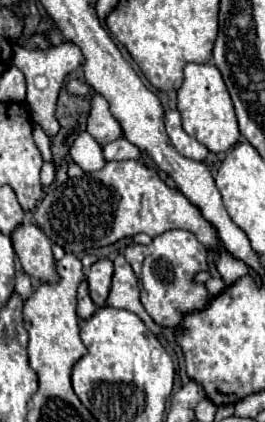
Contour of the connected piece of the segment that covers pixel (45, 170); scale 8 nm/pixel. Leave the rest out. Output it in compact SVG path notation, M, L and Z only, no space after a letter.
M46 161L44 165L42 165L42 173L40 173L40 177L42 177L42 185L52 185L52 181L54 181L54 177L56 177L56 167L54 167L54 161Z

